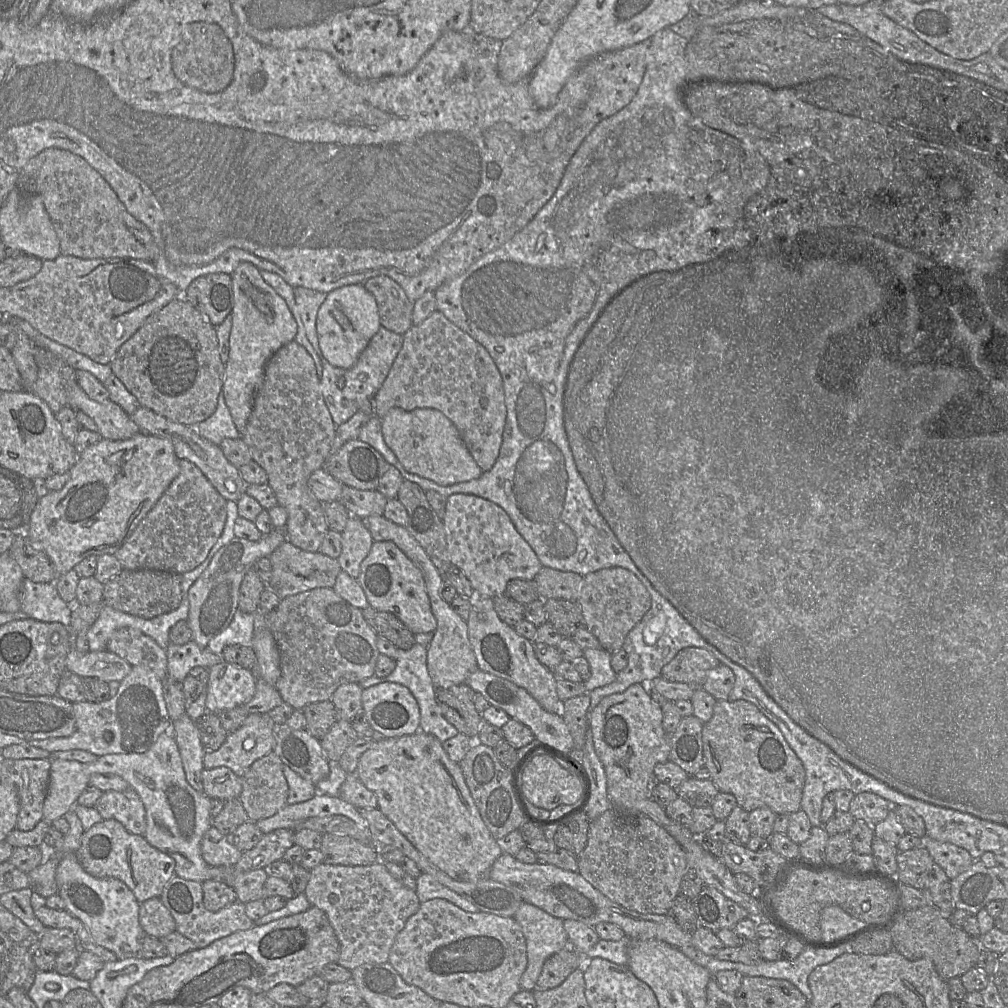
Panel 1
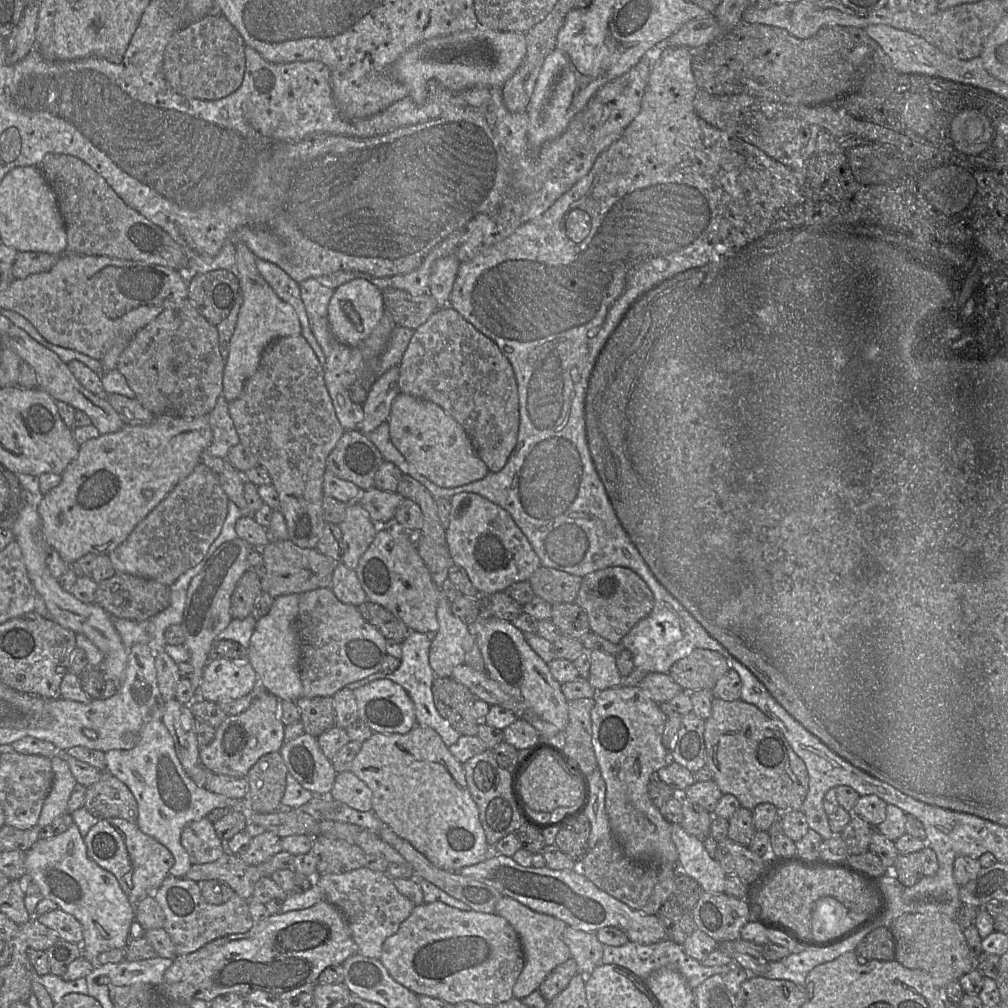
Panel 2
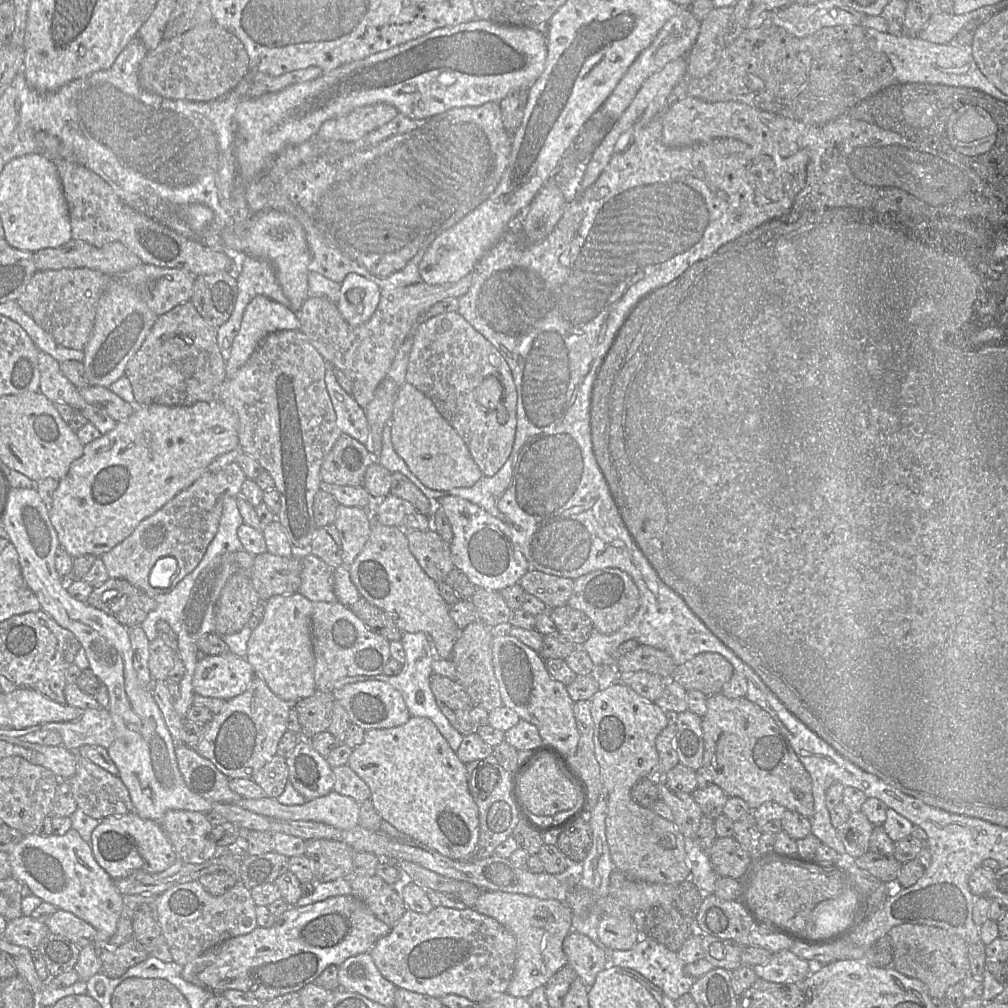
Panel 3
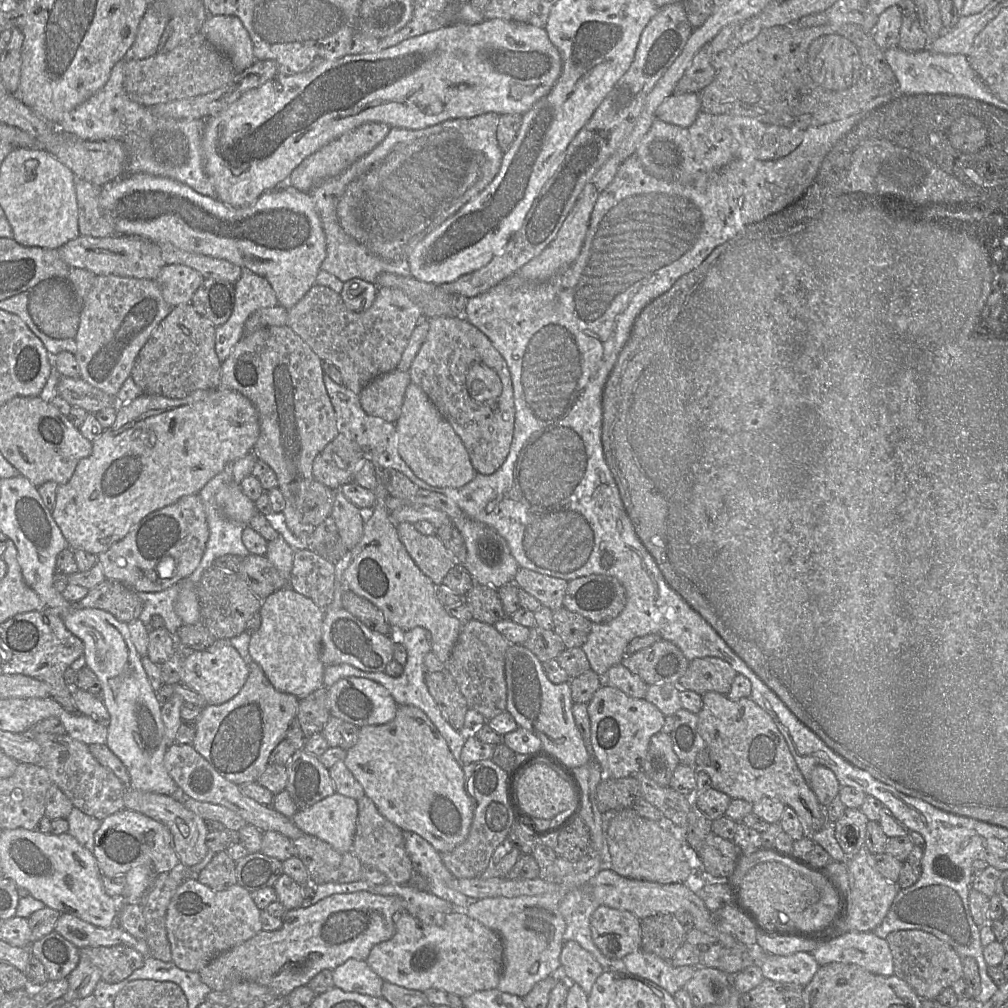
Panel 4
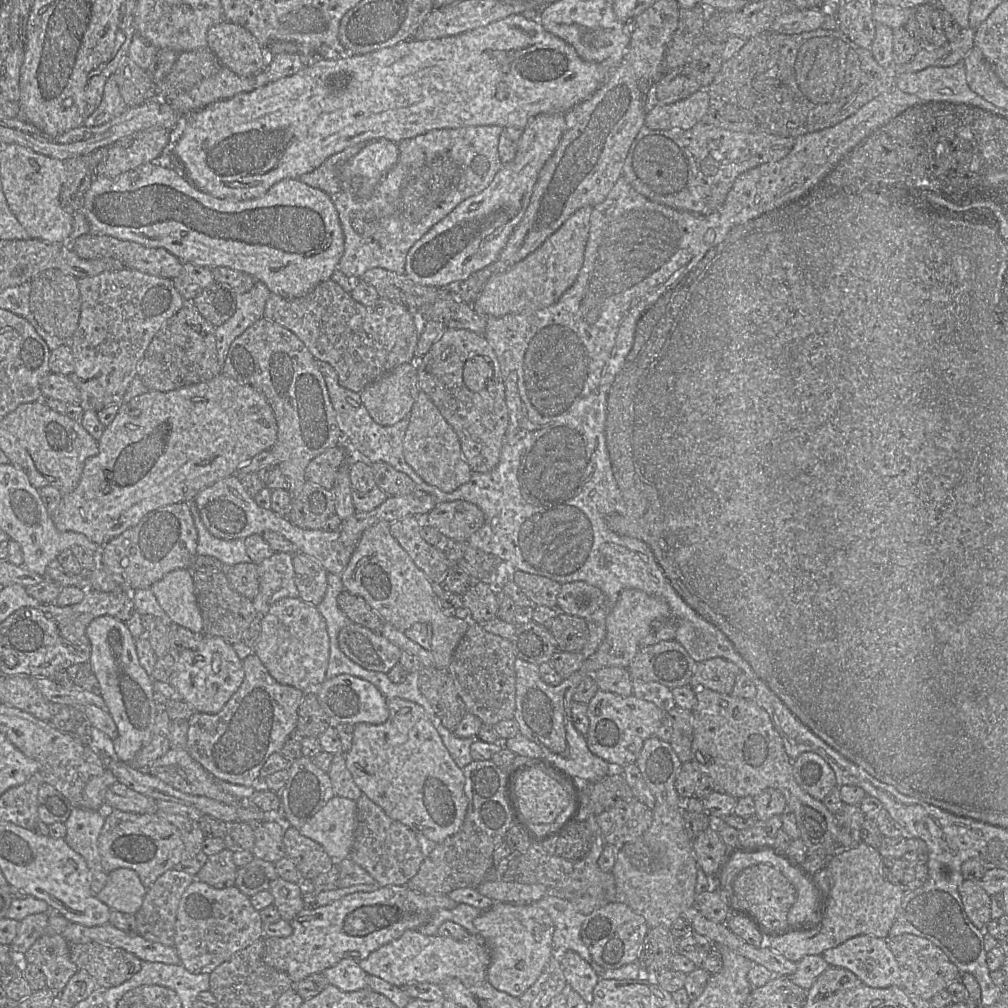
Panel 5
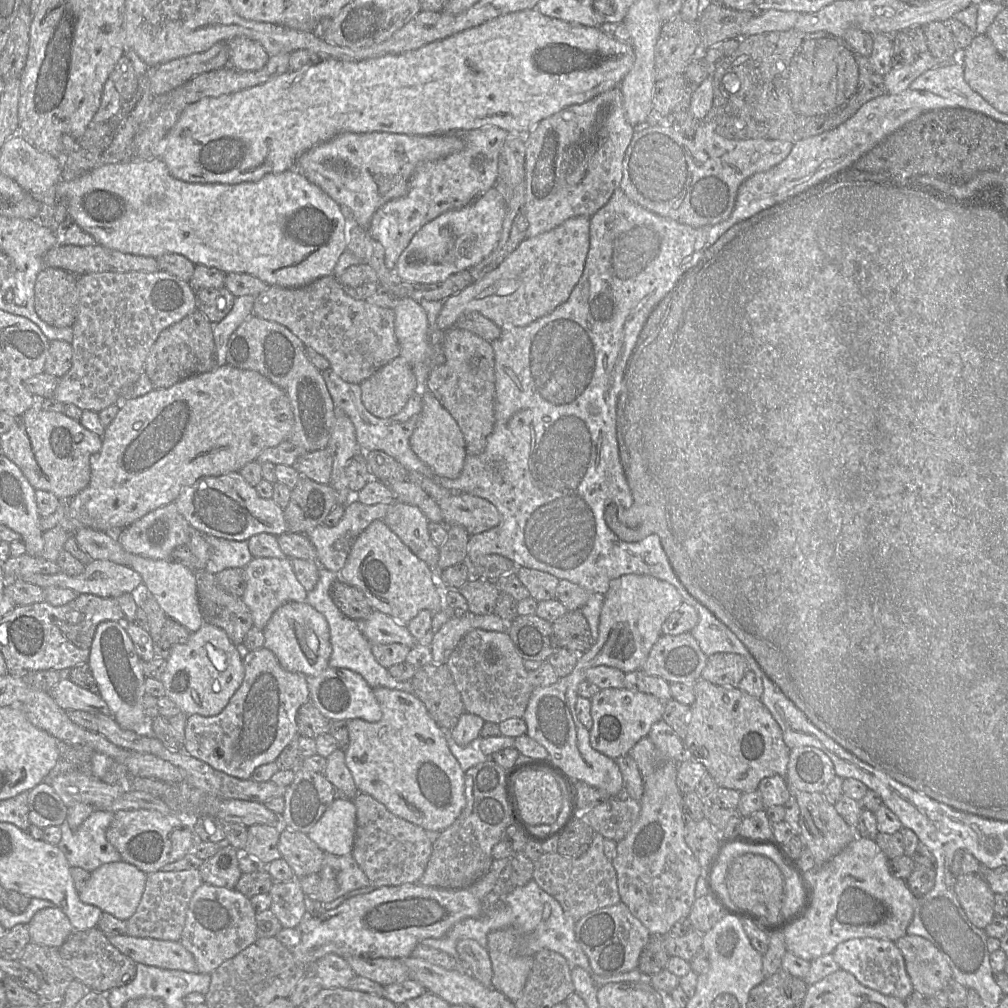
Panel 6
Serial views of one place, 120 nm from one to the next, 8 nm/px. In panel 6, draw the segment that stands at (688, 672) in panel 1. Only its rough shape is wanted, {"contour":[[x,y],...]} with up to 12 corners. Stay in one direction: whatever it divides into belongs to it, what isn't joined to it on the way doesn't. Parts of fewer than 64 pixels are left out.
{"contour":[[736,653],[708,656],[700,678],[738,687],[748,671]]}

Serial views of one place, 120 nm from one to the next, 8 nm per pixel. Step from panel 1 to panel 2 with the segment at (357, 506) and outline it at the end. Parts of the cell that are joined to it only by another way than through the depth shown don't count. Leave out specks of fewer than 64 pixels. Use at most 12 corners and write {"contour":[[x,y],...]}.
{"contour":[[373,487],[357,503],[376,528],[394,522],[404,499],[396,492]]}

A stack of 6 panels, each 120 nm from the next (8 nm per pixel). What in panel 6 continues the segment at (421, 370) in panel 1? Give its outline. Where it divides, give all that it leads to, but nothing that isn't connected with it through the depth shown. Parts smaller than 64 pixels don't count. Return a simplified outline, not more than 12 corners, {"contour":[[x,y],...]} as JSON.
{"contour":[[445,331],[426,388],[459,425],[467,454],[495,425],[491,342]]}

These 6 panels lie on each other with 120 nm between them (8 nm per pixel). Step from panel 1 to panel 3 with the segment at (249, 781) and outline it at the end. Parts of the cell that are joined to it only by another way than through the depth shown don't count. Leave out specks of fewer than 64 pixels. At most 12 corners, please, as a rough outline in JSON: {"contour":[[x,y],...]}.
{"contour":[[275,755],[253,777],[266,797],[278,798],[289,779],[286,758]]}

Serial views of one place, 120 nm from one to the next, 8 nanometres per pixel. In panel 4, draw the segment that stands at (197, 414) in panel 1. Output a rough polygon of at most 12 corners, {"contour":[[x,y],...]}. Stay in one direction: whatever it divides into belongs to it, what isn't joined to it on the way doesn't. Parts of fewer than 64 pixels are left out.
{"contour":[[191,303],[154,329],[130,377],[142,395],[220,387],[215,328]]}

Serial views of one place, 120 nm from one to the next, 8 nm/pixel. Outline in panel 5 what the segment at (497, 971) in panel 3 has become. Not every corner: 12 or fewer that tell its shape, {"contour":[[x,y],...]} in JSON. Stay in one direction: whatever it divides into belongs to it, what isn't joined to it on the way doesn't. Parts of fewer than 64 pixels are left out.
{"contour":[[413,929],[358,963],[398,987],[487,980],[480,936]]}

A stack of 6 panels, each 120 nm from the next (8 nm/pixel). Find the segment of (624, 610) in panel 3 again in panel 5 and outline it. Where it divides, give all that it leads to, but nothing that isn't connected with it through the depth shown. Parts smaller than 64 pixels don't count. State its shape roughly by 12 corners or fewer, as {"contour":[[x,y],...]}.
{"contour":[[584,581],[561,584],[558,612],[588,618],[605,602]]}

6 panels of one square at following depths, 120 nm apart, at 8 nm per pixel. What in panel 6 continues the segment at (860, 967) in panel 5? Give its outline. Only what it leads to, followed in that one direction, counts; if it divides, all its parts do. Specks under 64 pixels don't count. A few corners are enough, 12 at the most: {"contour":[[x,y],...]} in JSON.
{"contour":[[853,938],[832,955],[863,986],[905,1001],[913,987],[894,942]]}

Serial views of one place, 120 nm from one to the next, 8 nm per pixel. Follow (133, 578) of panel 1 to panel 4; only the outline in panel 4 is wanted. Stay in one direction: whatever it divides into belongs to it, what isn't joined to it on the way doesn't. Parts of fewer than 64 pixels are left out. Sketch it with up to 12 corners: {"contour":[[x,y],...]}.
{"contour":[[110,579],[75,605],[105,610],[127,624],[143,602],[136,591]]}

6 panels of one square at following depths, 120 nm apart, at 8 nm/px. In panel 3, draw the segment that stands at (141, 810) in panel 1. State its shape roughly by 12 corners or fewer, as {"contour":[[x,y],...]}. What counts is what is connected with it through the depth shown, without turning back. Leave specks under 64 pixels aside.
{"contour":[[82,757],[67,781],[98,820],[134,811],[120,777]]}

